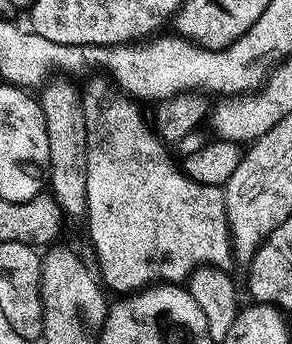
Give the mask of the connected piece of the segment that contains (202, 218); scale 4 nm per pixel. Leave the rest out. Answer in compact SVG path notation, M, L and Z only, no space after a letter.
M88 112L86 118L86 142L88 143L88 161L86 162L86 194L88 207L86 221L88 220L88 236L92 239L92 248L96 251L96 258L100 262L98 276L105 289L120 292L116 294L131 294L143 290L157 282L184 282L192 275L193 269L199 266L224 266L232 256L232 246L228 235L228 215L224 205L223 187L215 188L206 186L202 182L194 182L172 161L172 156L167 152L166 144L154 131L153 125L144 119L145 113L132 112Z

